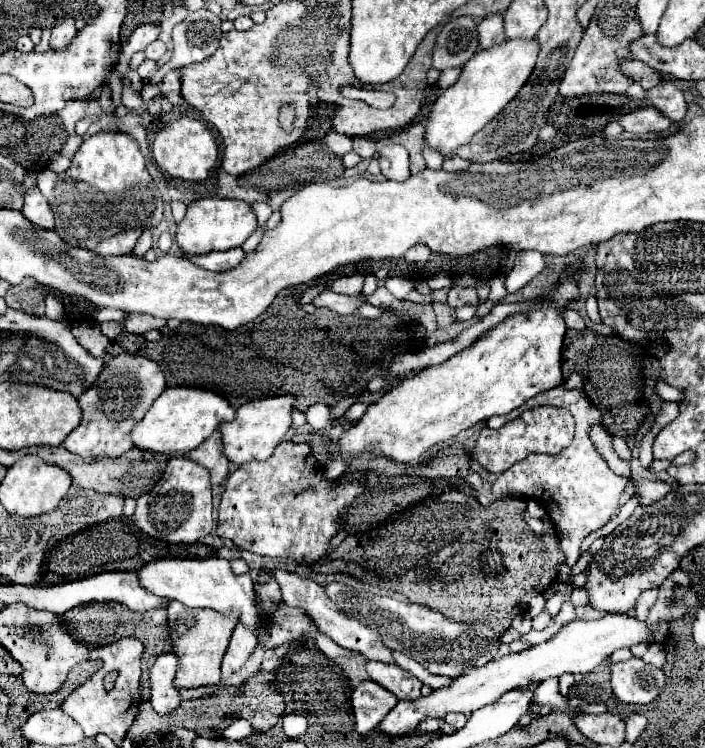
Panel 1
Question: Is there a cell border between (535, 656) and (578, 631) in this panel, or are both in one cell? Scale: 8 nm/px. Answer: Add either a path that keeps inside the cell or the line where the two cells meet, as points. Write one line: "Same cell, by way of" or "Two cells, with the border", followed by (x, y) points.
Same cell, by way of (557, 653)

